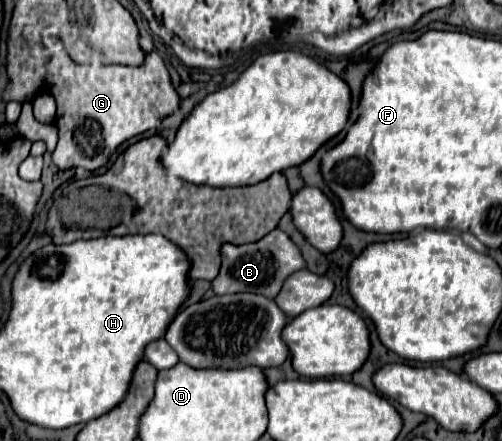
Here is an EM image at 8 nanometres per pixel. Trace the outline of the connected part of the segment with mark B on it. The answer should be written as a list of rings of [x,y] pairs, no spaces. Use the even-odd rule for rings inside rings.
[[[281,229],[271,231],[261,241],[247,245],[223,245],[223,265],[219,275],[213,281],[213,289],[217,295],[233,295],[233,293],[257,293],[275,299],[293,271],[305,269],[305,259],[289,239],[289,235]]]

